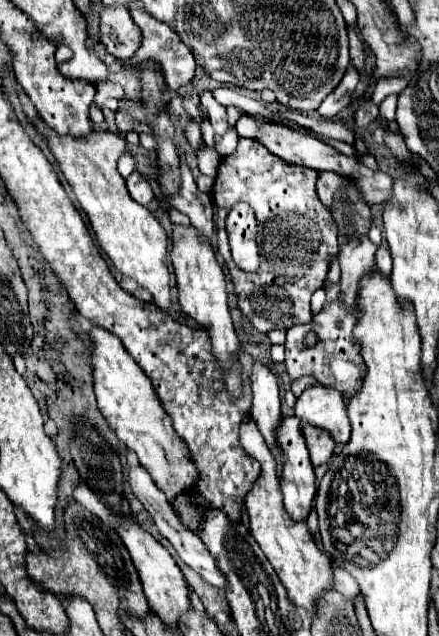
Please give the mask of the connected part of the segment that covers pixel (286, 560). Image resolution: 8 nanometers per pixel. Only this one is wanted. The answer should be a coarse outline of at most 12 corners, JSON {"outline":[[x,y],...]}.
{"outline":[[249,415],[239,439],[261,463],[245,495],[251,535],[289,599],[313,615],[333,587],[329,557],[293,523],[273,459]]}

